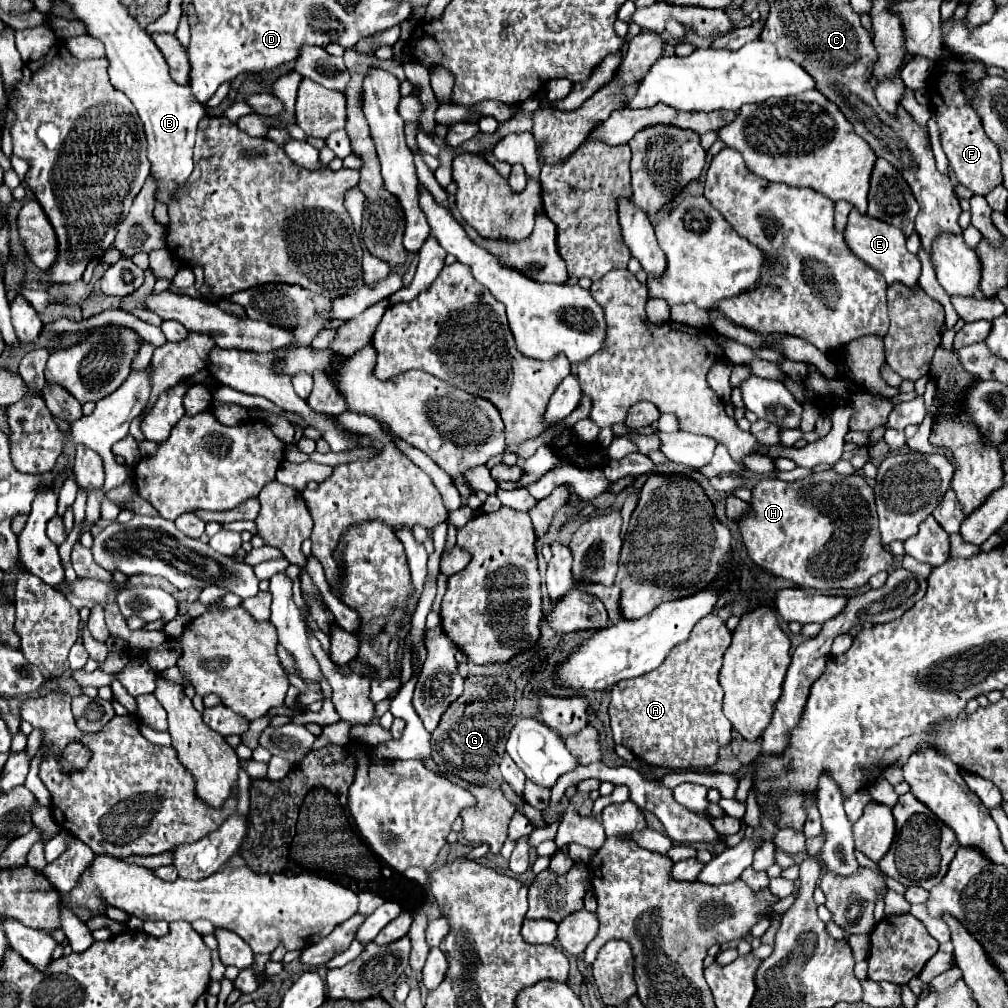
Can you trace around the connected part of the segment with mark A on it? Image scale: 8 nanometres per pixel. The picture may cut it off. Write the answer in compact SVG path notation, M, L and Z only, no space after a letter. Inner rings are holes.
M707 614L693 628L689 642L675 646L657 670L615 684L609 704L615 744L629 748L639 760L657 768L689 770L713 766L719 750L731 740L729 720L721 712L723 690L717 680L729 644L731 630L719 616ZM619 686L631 688L619 696ZM677 686L685 686L685 692Z

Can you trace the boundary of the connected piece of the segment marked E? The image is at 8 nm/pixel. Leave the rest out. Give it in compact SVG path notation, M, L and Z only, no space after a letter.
M851 210L849 214L849 222L845 228L845 238L849 248L853 250L853 254L857 258L861 258L863 262L867 262L871 268L875 268L877 272L881 272L887 280L887 284L895 284L901 282L907 288L917 288L919 286L919 276L921 276L921 262L915 254L911 254L905 248L905 234L901 230L897 230L891 224L885 224L881 220L869 218L867 214L859 214L857 210Z

